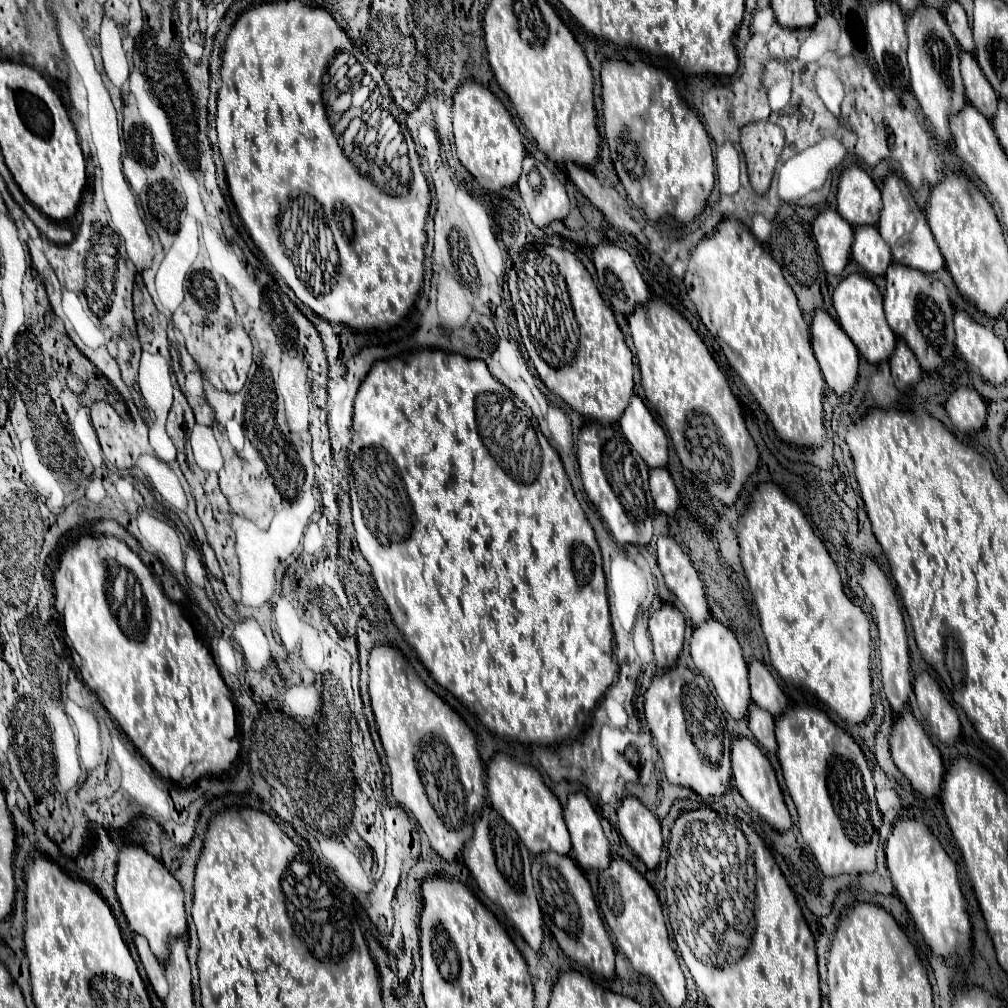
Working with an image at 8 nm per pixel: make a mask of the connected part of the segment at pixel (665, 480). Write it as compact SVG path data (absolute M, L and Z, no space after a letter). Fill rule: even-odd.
M651 469L649 471L649 489L651 489L657 511L673 517L679 507L679 495L677 495L677 489L675 489L675 483L673 483L669 471Z

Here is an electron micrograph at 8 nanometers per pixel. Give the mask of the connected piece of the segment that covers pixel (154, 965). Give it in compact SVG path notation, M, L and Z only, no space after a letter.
M135 935L135 947L137 947L137 953L139 953L139 959L147 971L147 979L151 983L151 987L155 989L157 997L159 999L165 999L167 997L167 979L165 979L165 971L163 971L163 965L153 957L151 949L149 949L149 943L145 941L145 937L141 935Z

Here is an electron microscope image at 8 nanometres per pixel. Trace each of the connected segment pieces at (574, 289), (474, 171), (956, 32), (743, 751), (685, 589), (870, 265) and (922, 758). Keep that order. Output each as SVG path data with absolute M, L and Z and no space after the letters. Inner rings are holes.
M545 247L545 253L553 259L553 263L557 263L559 273L565 277L571 305L575 311L575 319L577 319L577 323L581 321L579 323L579 331L581 331L579 333L579 347L577 347L575 361L571 365L565 365L565 367L545 365L545 361L539 357L535 345L529 339L529 329L523 319L523 305L521 305L519 297L513 295L513 309L515 309L515 317L517 317L523 345L529 353L529 359L533 361L533 365L537 369L539 379L545 383L545 387L551 393L559 395L579 415L583 415L591 421L597 421L601 425L611 425L611 423L619 421L621 413L625 411L625 407L629 405L629 399L633 395L633 361L631 361L633 355L631 355L629 347L625 345L623 333L615 323L613 311L601 299L601 295L599 295L591 275L583 267L583 263L573 253L569 253L565 249ZM591 319L593 319L593 323L591 323Z
M465 81L457 89L453 105L453 135L459 161L481 187L499 191L503 187L513 187L519 181L521 163L525 159L523 137L515 127L511 113L487 87L475 81Z
M949 1L947 9L945 9L945 19L947 19L947 25L951 27L953 37L961 45L961 49L971 53L975 49L975 41L973 41L973 33L971 33L971 27L969 27L963 7L955 1Z
M737 737L733 741L733 749L731 749L731 763L733 763L733 783L735 783L737 791L743 795L743 799L747 801L747 805L765 823L769 823L775 831L781 831L781 833L787 831L791 827L791 817L789 817L789 811L785 807L783 793L779 789L775 771L773 771L771 763L767 761L767 757L763 755L763 751L747 737Z
M663 535L657 539L657 565L663 573L665 585L683 603L693 625L703 625L711 617L703 583L699 581L691 559L671 537Z
M855 227L855 243L851 247L851 255L863 271L873 275L883 275L891 265L891 249L879 235L877 227Z
M903 713L891 731L891 755L893 761L897 765L897 769L909 779L911 787L925 795L925 797L937 797L941 791L941 783L943 783L943 761L941 755L937 751L937 747L929 741L925 729L921 727L921 723L913 717L913 713Z

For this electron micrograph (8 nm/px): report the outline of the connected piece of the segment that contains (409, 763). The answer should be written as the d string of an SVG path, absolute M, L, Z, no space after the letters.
M377 645L371 649L369 655L369 695L371 705L379 729L379 737L383 743L383 749L387 753L387 763L391 769L391 781L393 781L393 797L401 807L413 813L413 817L419 821L421 829L429 837L431 847L435 853L439 853L445 861L455 861L461 855L461 849L465 841L471 837L471 825L465 825L461 831L447 829L441 819L437 817L435 809L431 807L425 787L419 777L419 769L415 763L415 747L421 743L425 735L437 735L443 743L457 753L457 769L461 775L463 789L467 793L467 813L479 813L485 805L487 789L485 789L485 773L483 773L483 761L477 751L477 741L473 731L467 727L467 723L451 709L451 721L449 721L449 705L435 695L415 673L415 669L407 663L407 659L391 645Z

